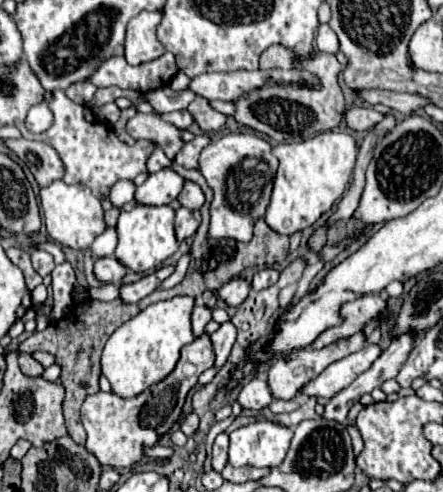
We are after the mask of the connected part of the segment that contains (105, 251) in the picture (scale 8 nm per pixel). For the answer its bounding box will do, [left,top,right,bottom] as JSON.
[90,228,116,258]

